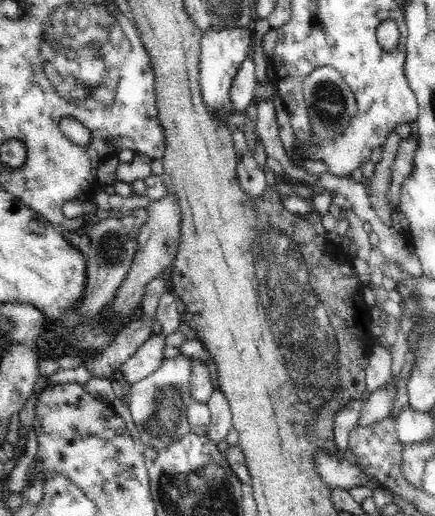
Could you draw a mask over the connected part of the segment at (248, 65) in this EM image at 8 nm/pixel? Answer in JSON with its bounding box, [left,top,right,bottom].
[230,54,257,111]

